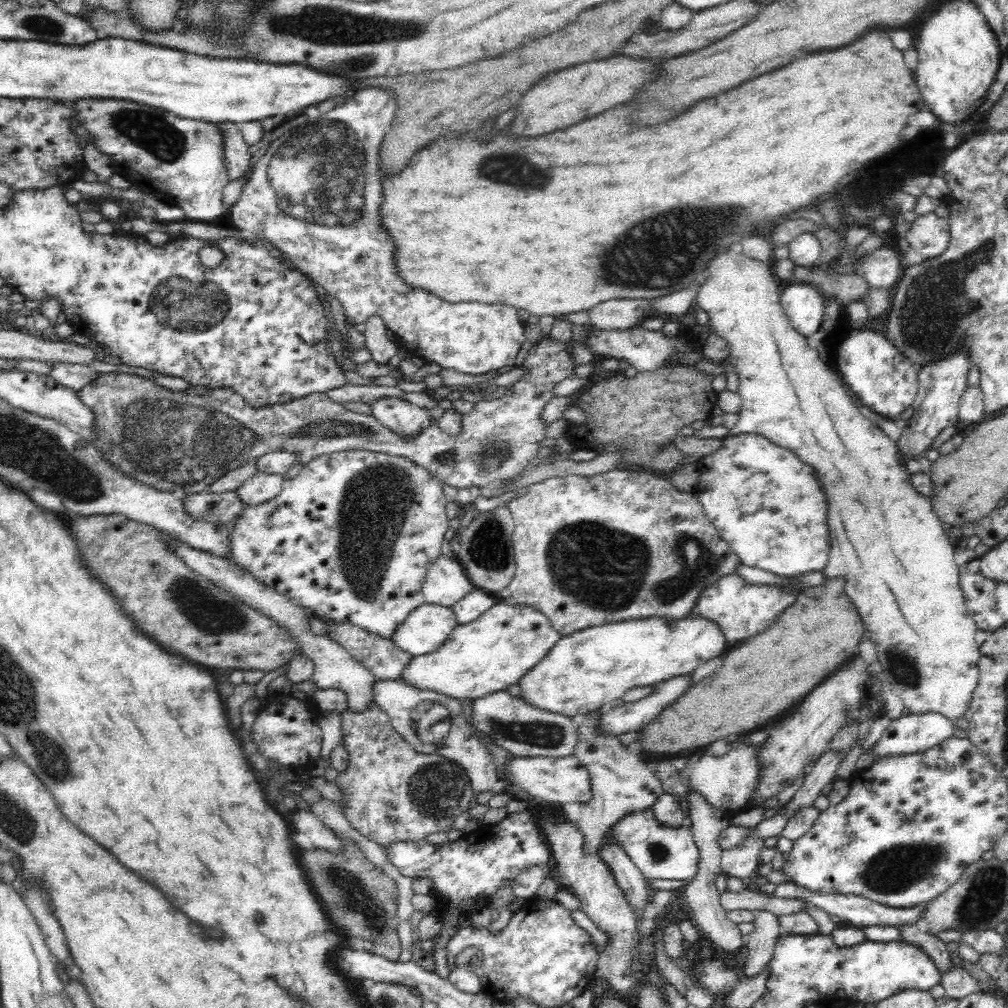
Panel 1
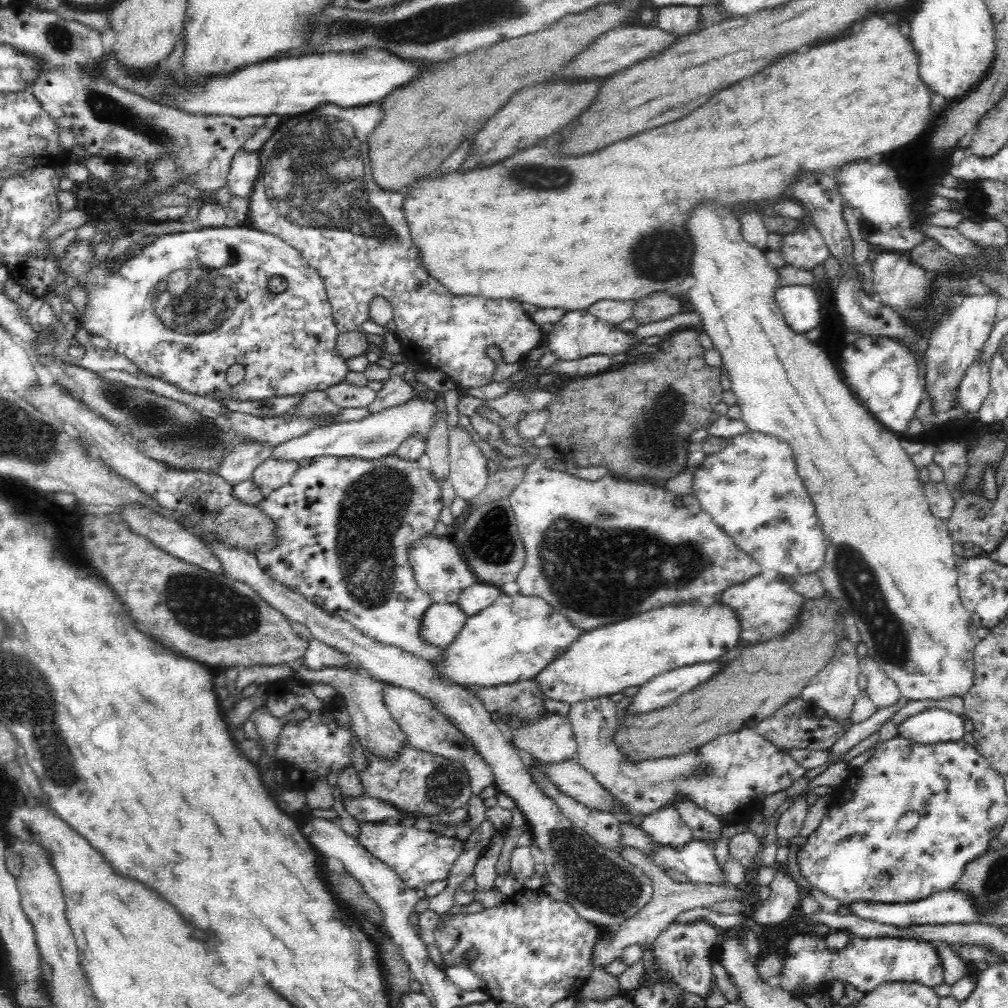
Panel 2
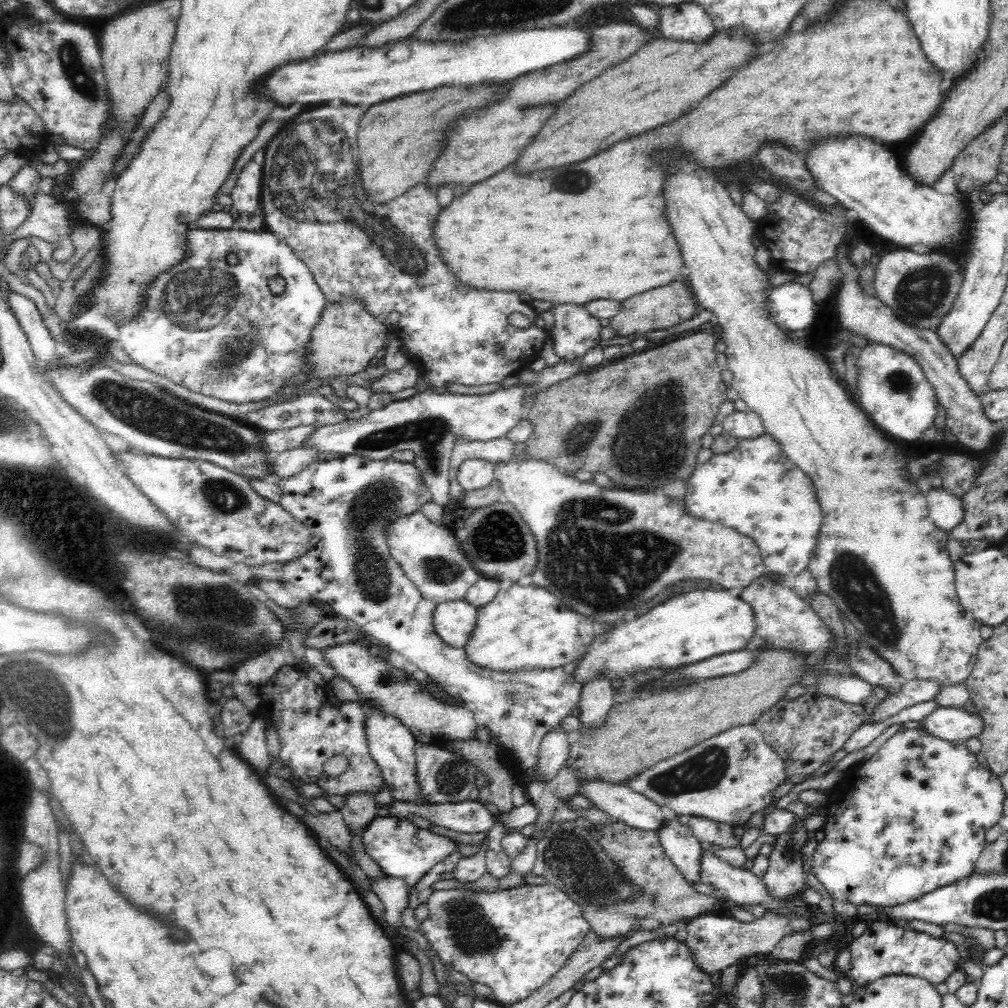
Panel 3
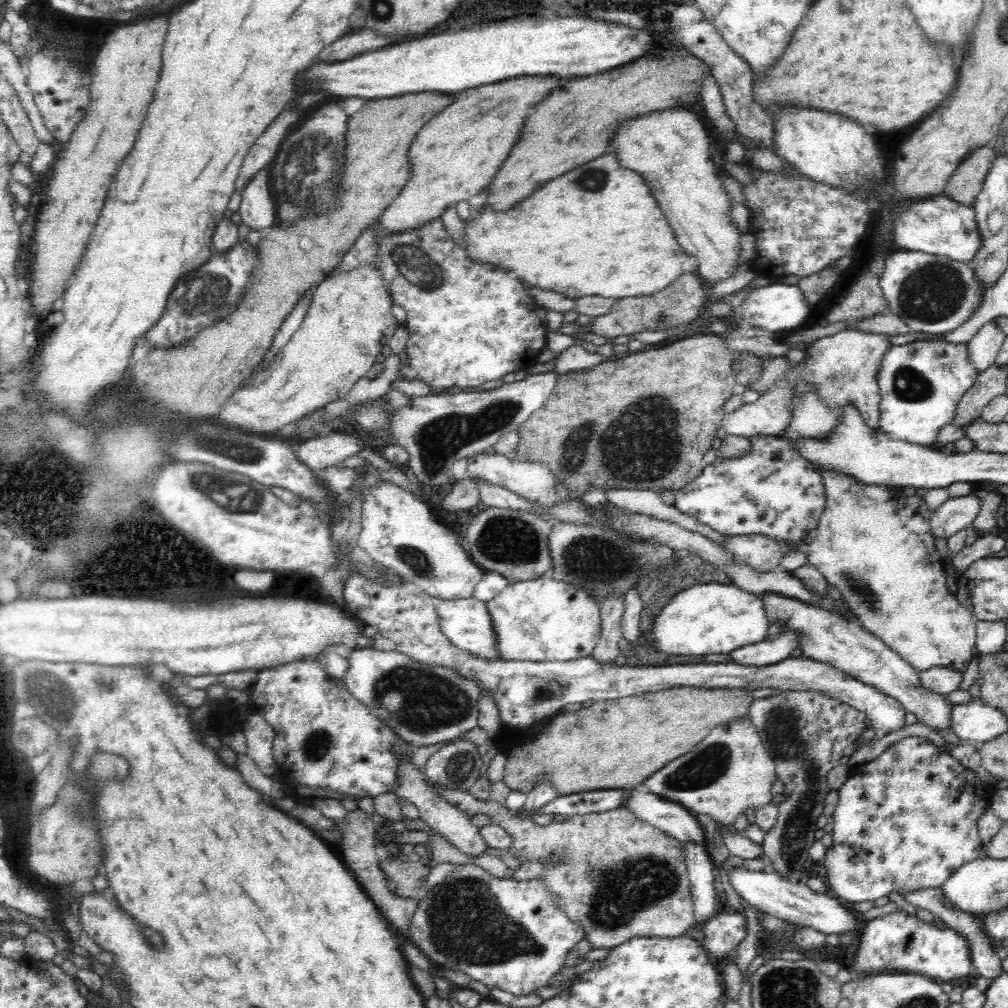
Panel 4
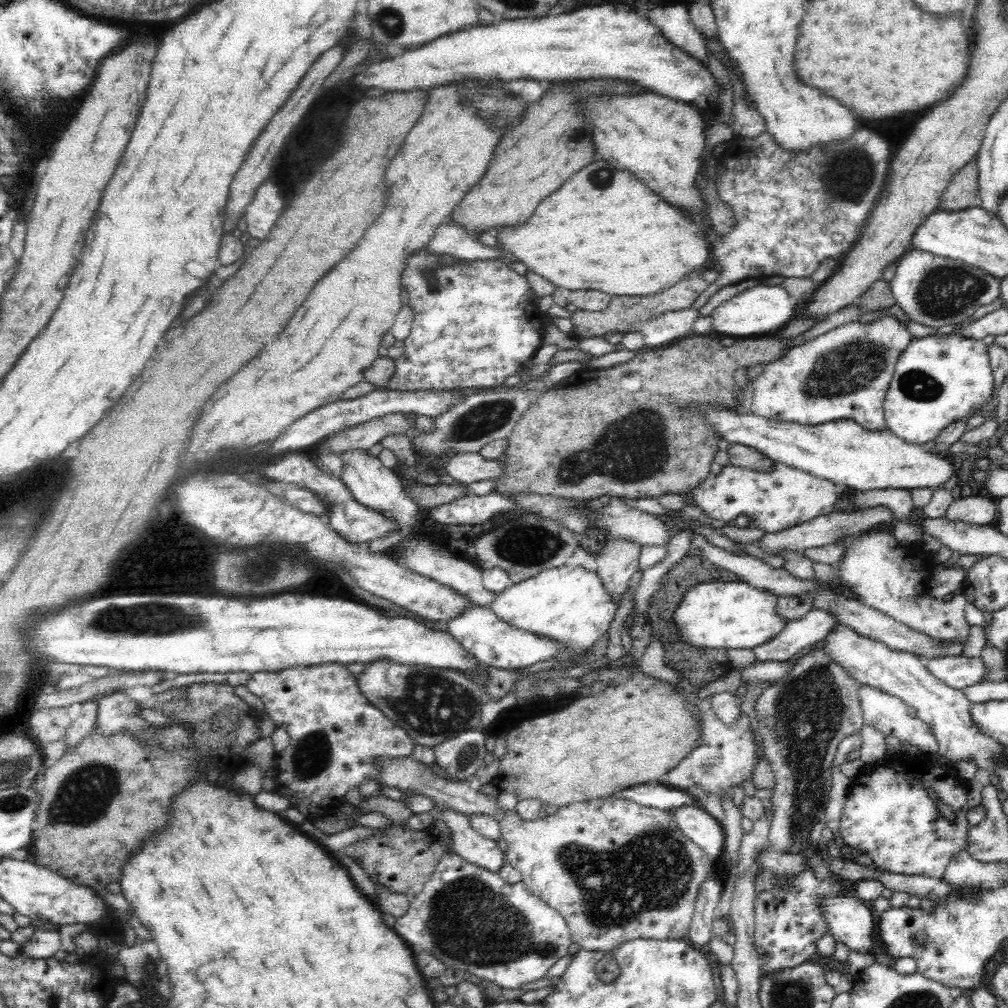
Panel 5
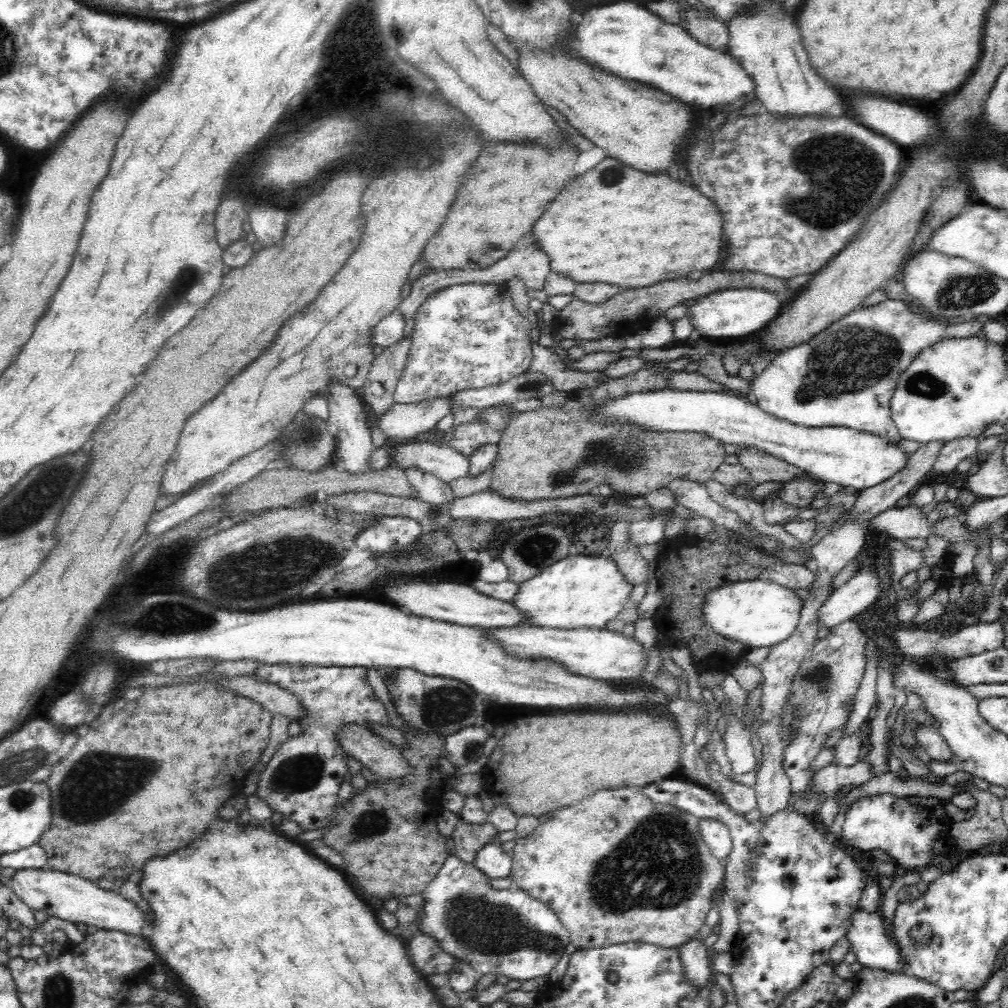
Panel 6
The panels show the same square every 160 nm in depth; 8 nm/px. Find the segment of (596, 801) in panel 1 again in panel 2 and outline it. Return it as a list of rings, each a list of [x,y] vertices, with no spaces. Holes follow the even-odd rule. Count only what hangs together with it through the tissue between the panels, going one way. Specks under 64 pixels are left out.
[[[598,697],[570,705],[567,717],[577,742],[574,758],[610,793],[616,808],[622,805],[634,816],[648,816],[666,804],[672,805],[674,794],[685,794],[719,817],[722,825],[742,823],[763,808],[766,796],[790,788],[807,772],[755,729],[723,734],[684,754],[634,762],[616,746],[616,712],[610,697]]]

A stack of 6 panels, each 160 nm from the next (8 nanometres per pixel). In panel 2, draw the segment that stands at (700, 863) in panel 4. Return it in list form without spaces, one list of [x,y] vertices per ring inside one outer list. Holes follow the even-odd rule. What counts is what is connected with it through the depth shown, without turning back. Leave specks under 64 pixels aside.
[[[670,804],[645,816],[641,829],[649,834],[651,840],[664,846],[684,846],[693,838],[692,829],[682,820],[677,808]]]

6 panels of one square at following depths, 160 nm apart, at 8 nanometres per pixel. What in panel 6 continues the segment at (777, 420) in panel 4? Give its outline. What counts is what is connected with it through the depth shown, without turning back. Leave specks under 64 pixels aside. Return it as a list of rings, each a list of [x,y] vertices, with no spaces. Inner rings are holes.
[[[886,299],[865,309],[853,309],[844,318],[812,336],[808,342],[782,350],[778,356],[770,359],[768,366],[754,378],[751,392],[756,397],[756,405],[766,414],[792,424],[810,428],[845,426],[860,432],[881,435],[886,442],[899,442],[900,433],[890,414],[890,398],[894,394],[899,375],[906,370],[906,366],[920,350],[938,342],[938,338],[982,336],[985,324],[986,322],[976,318],[969,318],[954,326],[939,324],[922,317],[920,313],[910,312],[905,301]]]

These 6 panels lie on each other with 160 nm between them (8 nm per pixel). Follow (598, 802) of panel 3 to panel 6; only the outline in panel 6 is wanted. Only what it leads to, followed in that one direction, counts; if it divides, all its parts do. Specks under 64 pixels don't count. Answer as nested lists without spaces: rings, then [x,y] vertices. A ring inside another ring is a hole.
[[[698,818],[698,833],[711,853],[718,860],[725,861],[732,846],[727,824],[715,818]]]

